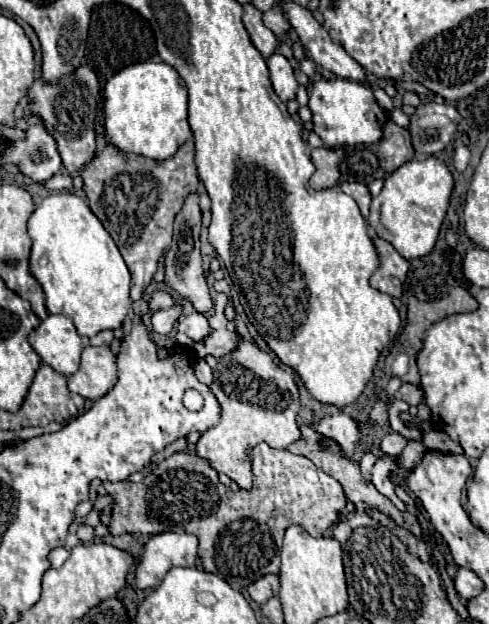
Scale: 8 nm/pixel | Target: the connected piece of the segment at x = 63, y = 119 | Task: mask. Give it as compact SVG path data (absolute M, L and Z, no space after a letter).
M80 66L72 76L64 76L64 80L60 80L60 84L54 86L44 86L40 84L40 80L36 80L30 90L30 100L32 104L28 104L26 108L18 106L16 128L24 130L24 112L36 112L44 120L48 132L52 132L60 148L60 158L64 168L68 172L82 170L84 164L88 164L88 160L94 158L96 150L94 118L96 118L96 108L100 104L100 82L96 74L90 68Z

